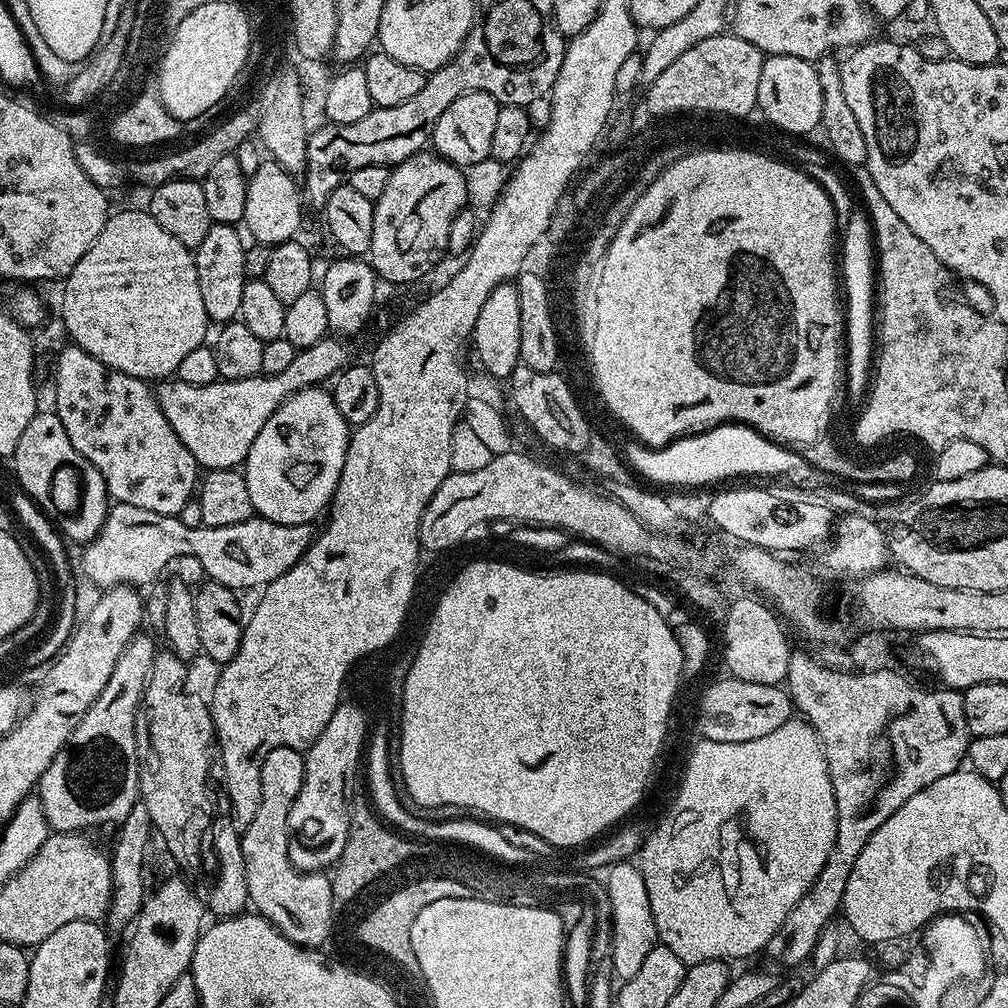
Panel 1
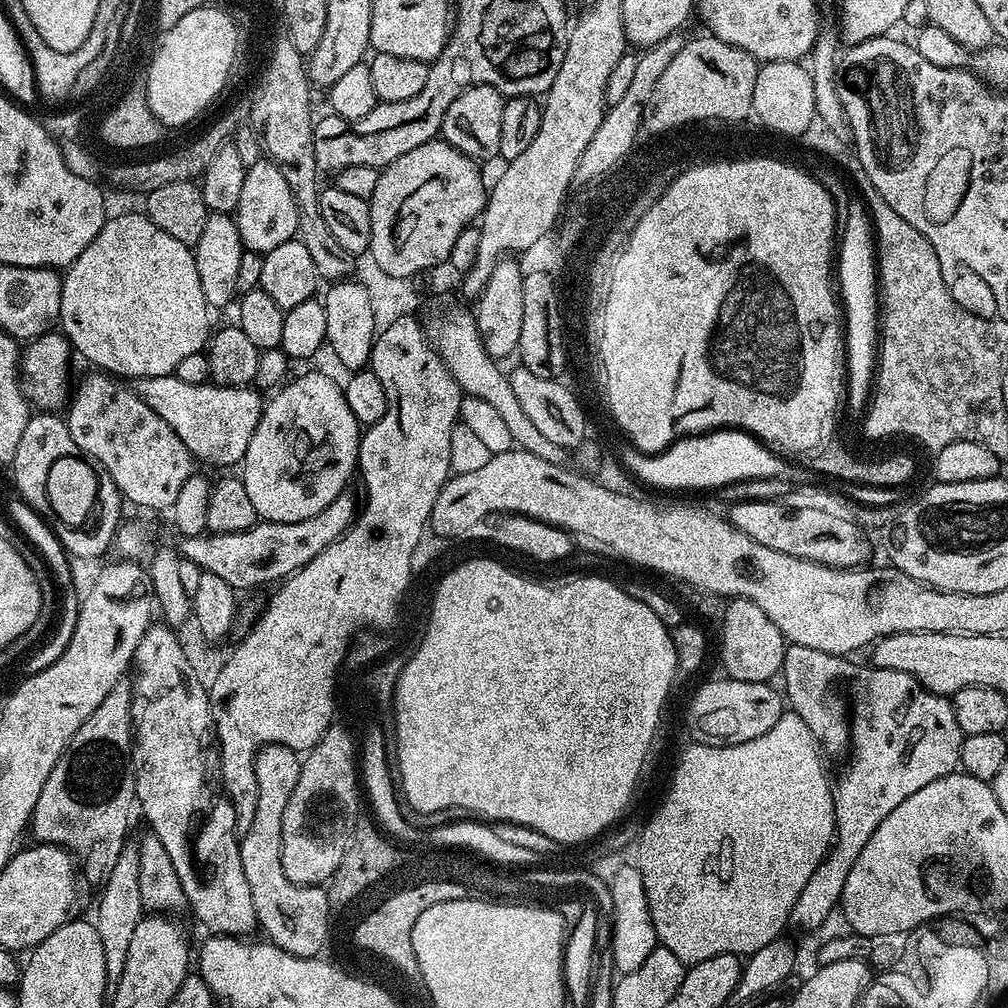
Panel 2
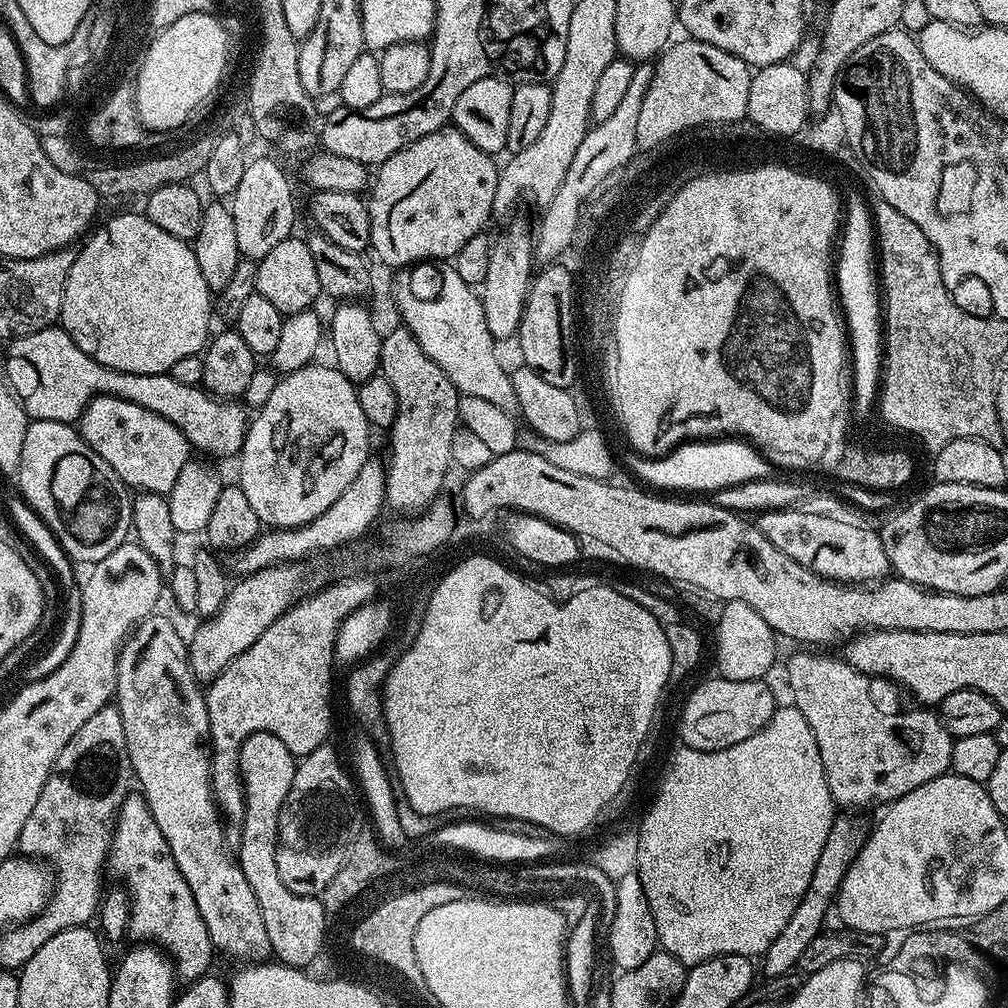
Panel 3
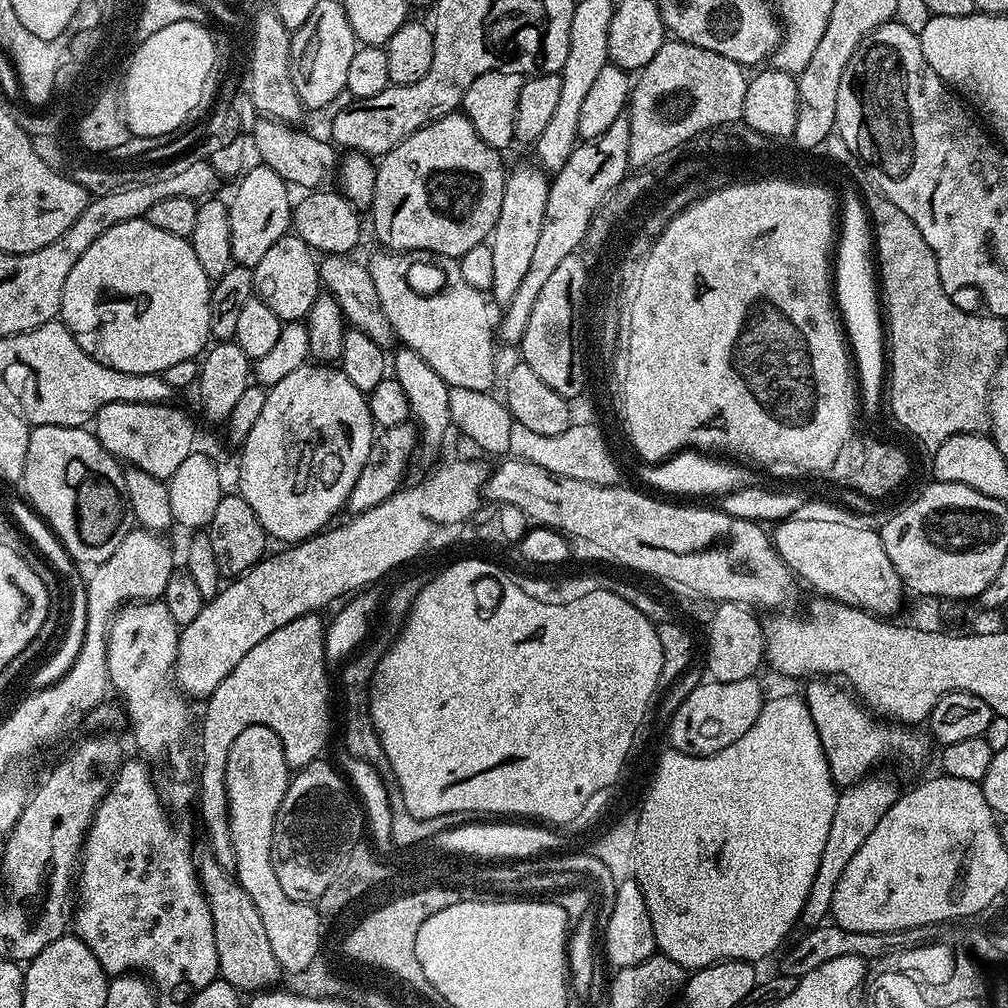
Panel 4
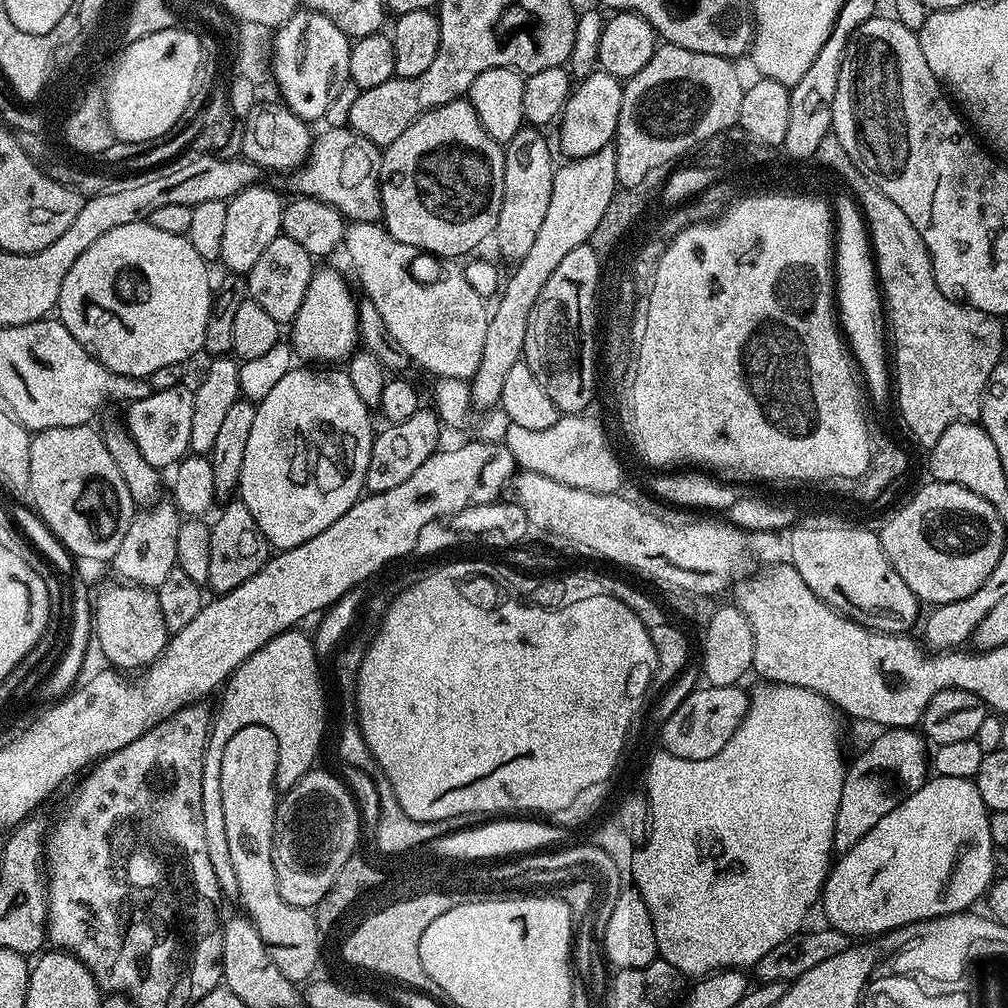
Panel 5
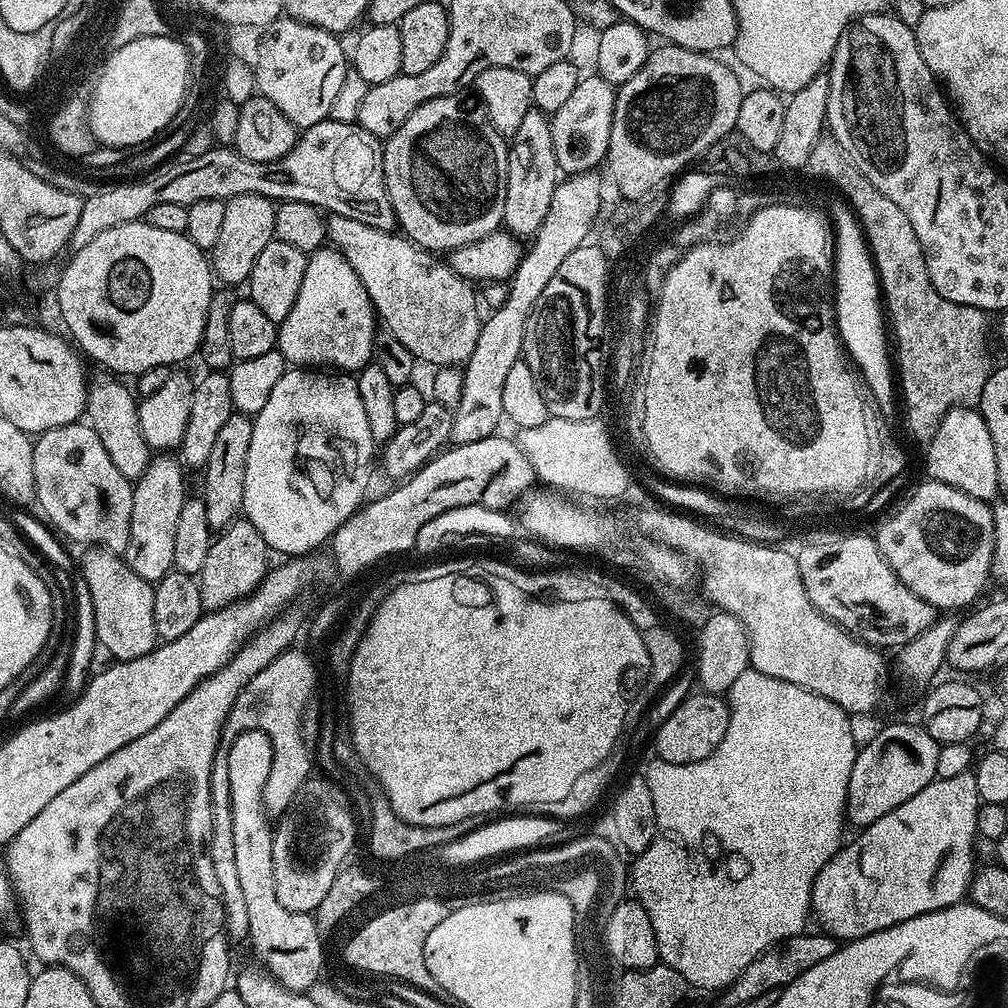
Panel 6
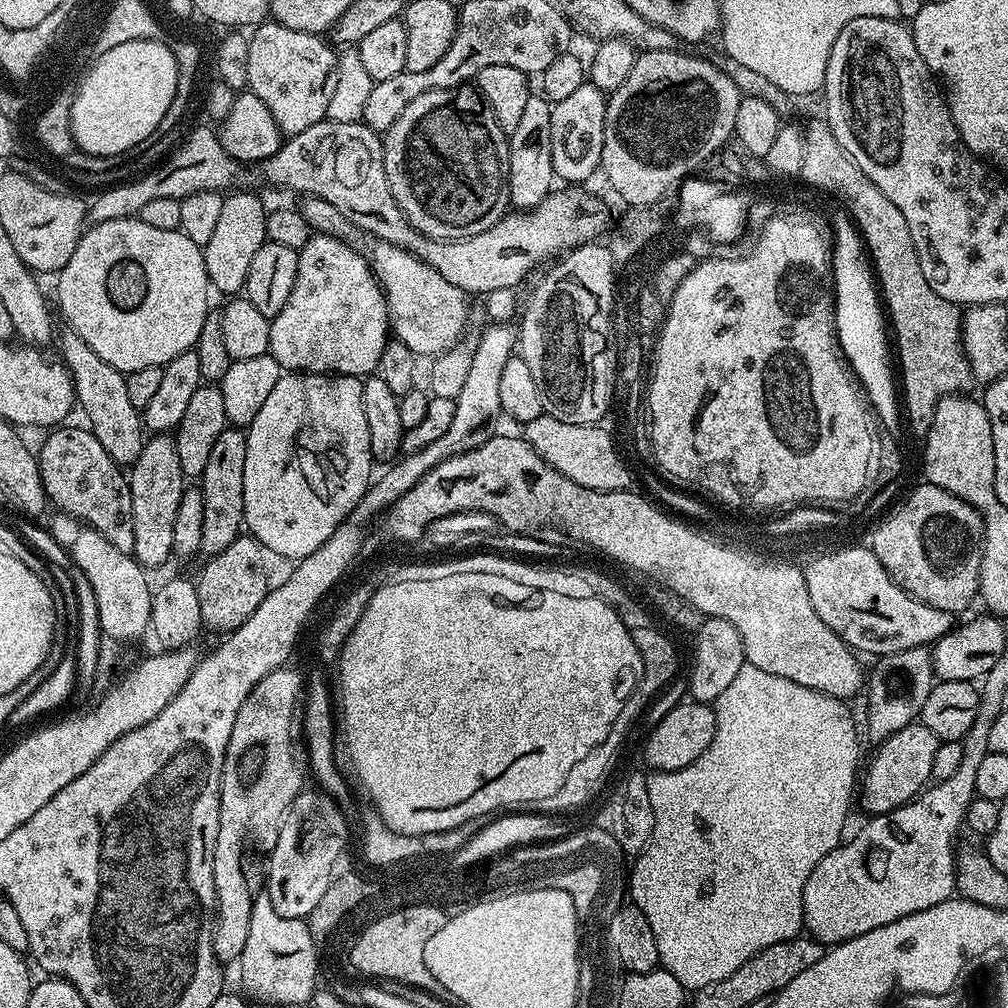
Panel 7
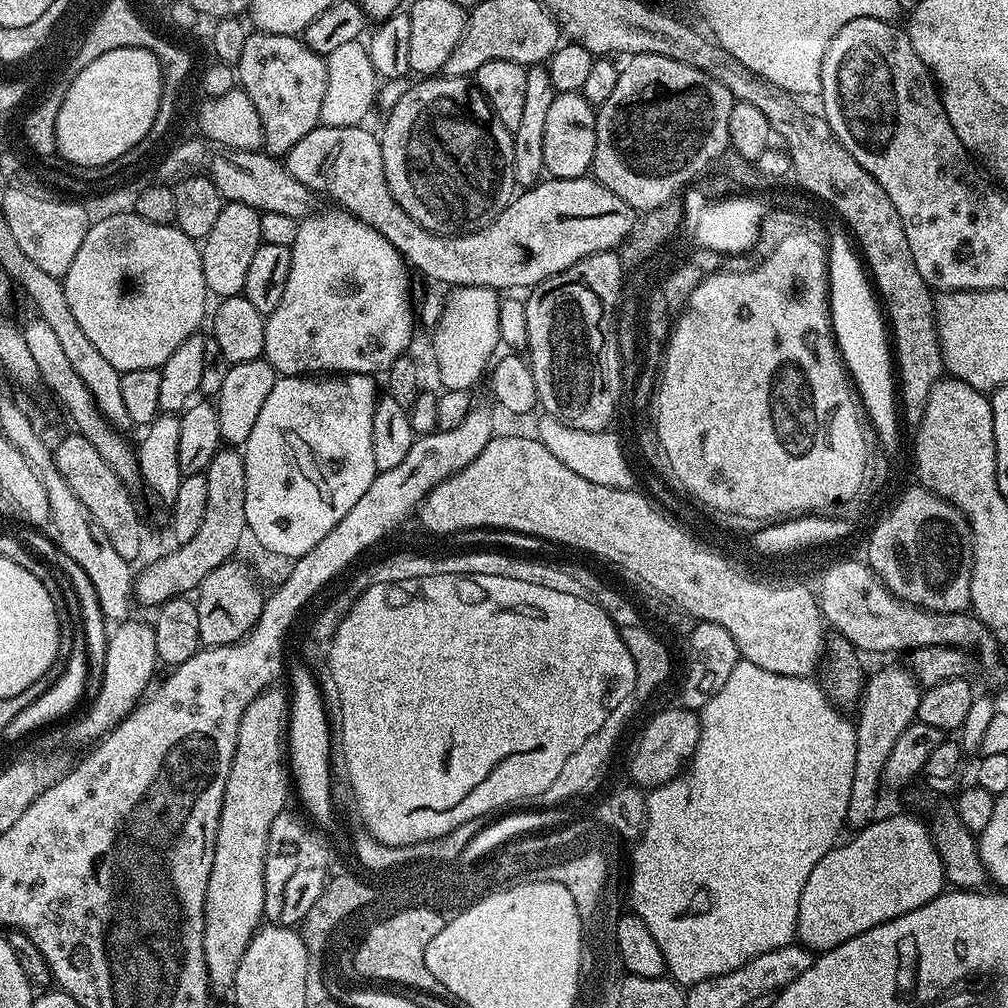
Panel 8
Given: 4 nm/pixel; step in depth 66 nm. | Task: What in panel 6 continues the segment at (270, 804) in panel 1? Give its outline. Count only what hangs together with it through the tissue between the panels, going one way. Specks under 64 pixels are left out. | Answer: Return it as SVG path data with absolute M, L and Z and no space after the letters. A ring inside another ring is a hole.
M246 730L234 738L228 751L228 785L232 807L232 837L234 838L234 863L242 894L246 897L246 915L250 918L247 943L259 963L287 988L304 988L316 976L320 963L319 945L316 943L314 916L306 912L286 910L274 894L274 835L270 817L264 811L262 790L270 775L270 762L274 762L274 746L262 730Z

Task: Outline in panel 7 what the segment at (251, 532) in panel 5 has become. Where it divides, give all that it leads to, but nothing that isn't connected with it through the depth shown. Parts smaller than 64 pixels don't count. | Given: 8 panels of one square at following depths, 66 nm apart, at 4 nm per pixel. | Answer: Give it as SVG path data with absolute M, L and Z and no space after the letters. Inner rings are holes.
M241 534L236 537L226 550L218 554L207 557L203 562L204 569L201 570L200 576L196 580L196 593L198 594L198 606L202 606L202 625L212 632L227 634L232 632L266 598L270 581L268 581L268 572L264 569L265 549L260 547L255 536L251 534Z

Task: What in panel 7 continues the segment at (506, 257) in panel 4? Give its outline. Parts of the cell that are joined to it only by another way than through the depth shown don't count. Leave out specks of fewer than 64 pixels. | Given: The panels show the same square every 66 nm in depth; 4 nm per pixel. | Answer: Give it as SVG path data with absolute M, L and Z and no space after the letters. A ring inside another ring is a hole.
M530 94L526 98L526 106L518 121L518 127L508 136L508 203L513 209L527 210L537 208L549 192L553 191L554 162L550 158L550 114L553 103L543 94Z

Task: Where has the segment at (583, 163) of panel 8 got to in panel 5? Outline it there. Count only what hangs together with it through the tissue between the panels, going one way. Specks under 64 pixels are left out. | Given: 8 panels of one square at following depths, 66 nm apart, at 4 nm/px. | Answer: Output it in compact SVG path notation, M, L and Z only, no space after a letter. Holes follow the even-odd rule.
M593 70L579 81L568 95L568 102L560 114L560 148L568 160L586 158L586 154L596 154L615 141L618 126L618 110L622 110L624 85L614 74Z

